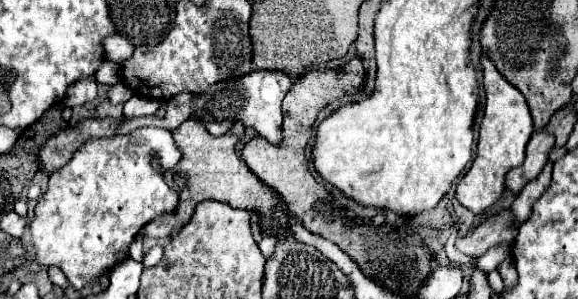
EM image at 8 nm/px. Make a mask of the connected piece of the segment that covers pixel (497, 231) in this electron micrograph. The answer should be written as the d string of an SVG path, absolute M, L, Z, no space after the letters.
M502 211L498 215L492 215L484 223L480 223L470 235L456 239L456 249L460 253L466 253L474 259L482 257L490 247L502 243L502 241L514 241L516 231L512 229L512 215L510 211Z

